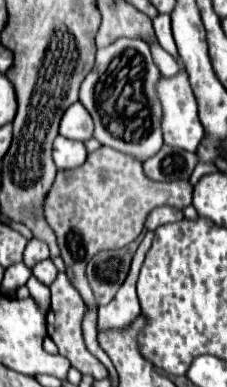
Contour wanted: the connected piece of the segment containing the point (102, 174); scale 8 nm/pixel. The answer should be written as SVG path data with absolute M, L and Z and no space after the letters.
M102 146L88 154L88 160L74 170L58 170L58 176L44 200L44 218L58 238L66 274L80 292L88 308L98 310L94 292L86 280L86 260L100 250L124 248L144 230L148 214L158 206L184 210L192 204L192 184L188 180L156 182L144 174L142 162L120 150Z

